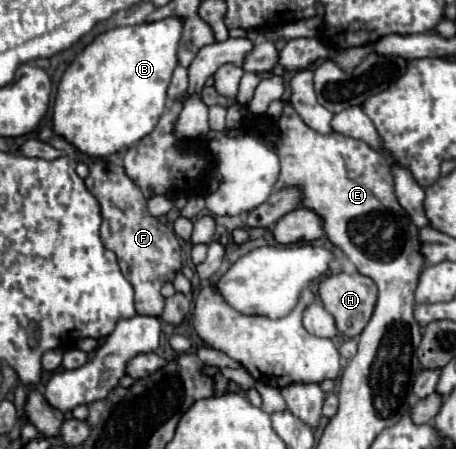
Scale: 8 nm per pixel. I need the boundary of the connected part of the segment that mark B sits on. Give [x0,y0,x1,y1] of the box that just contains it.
[53,16,183,156]

